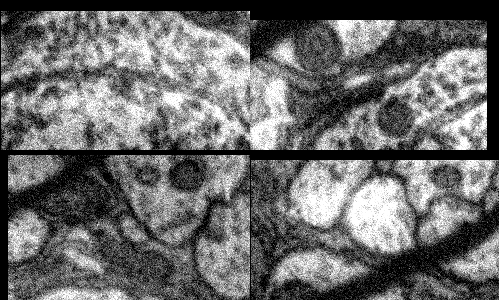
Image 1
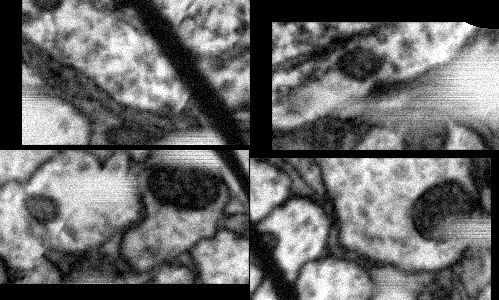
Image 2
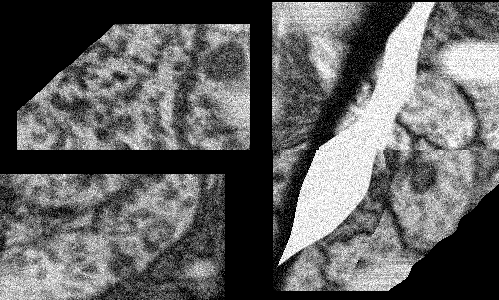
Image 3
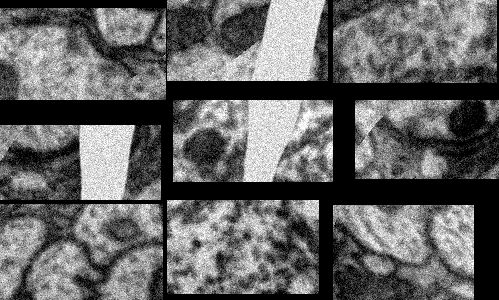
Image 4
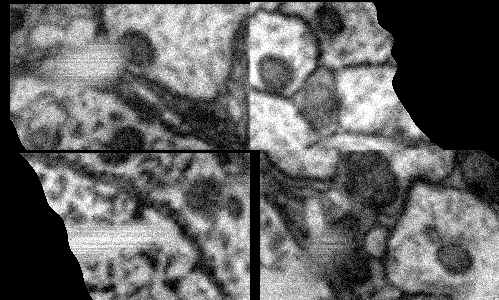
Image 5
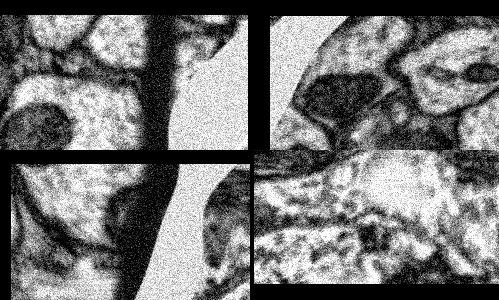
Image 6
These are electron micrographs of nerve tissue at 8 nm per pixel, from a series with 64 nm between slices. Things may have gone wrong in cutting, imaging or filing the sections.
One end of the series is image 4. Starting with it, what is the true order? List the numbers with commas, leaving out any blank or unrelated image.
4, 5, 1, 2, 3, 6

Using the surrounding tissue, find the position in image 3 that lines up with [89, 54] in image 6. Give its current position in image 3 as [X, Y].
[428, 67]

